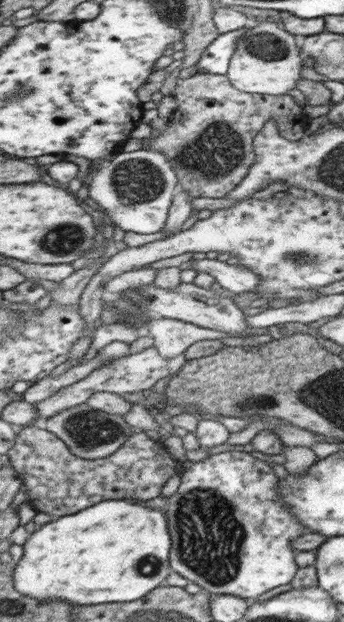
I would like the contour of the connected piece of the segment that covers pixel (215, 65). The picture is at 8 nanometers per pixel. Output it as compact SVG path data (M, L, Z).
M250 23L244 28L219 34L217 39L213 39L213 41L211 41L211 43L209 43L202 51L197 63L195 63L196 71L215 75L225 74L235 44L248 32L248 28L250 28Z

